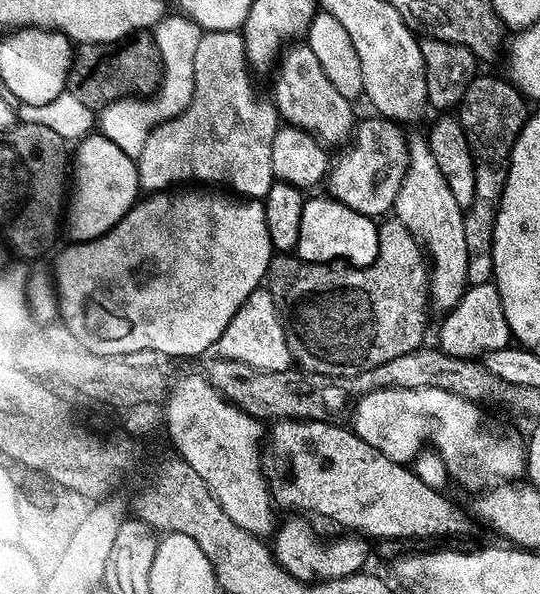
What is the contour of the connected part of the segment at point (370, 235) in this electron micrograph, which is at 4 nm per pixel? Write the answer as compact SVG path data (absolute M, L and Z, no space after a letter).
M329 197L307 198L302 205L296 254L309 263L345 261L355 267L367 267L378 256L378 228L379 224L371 216L356 213L340 201Z

